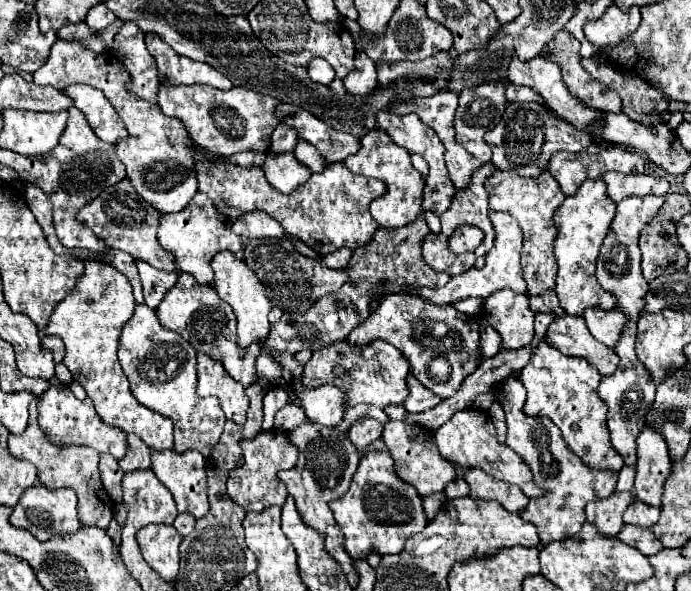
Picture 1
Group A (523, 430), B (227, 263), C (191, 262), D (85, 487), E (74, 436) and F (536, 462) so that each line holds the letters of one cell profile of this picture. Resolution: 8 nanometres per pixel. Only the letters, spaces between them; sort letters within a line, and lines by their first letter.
A F
B
C
D
E

